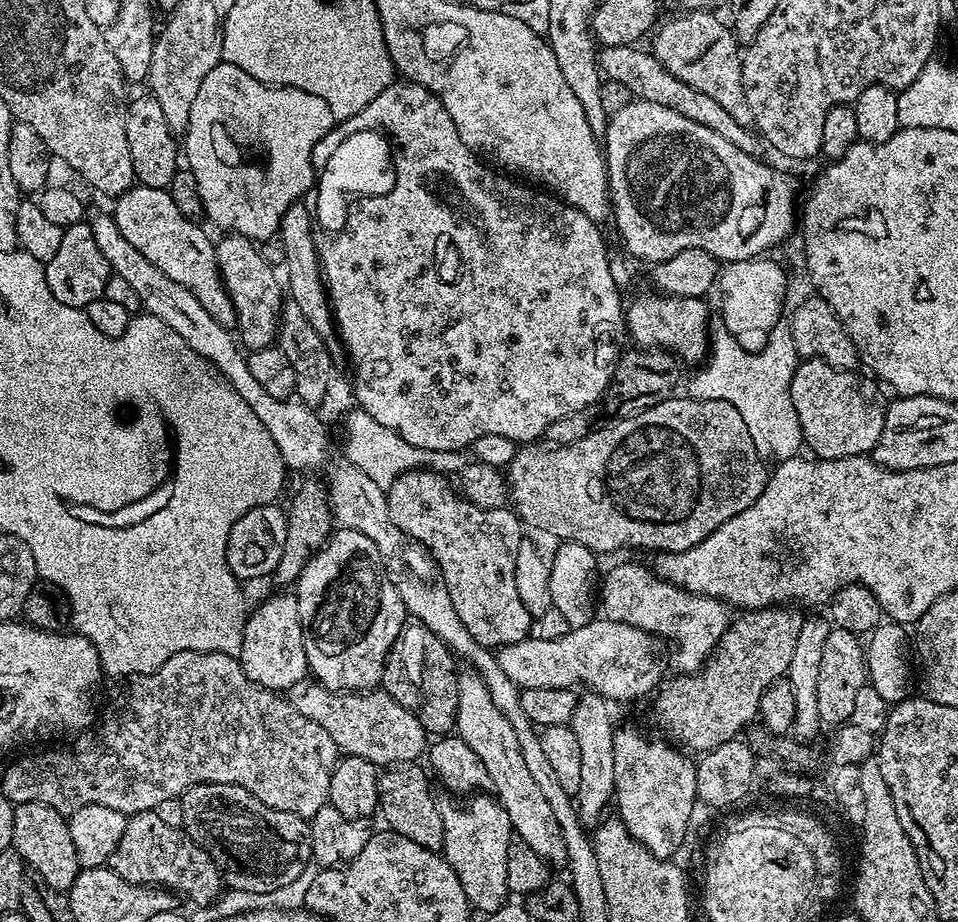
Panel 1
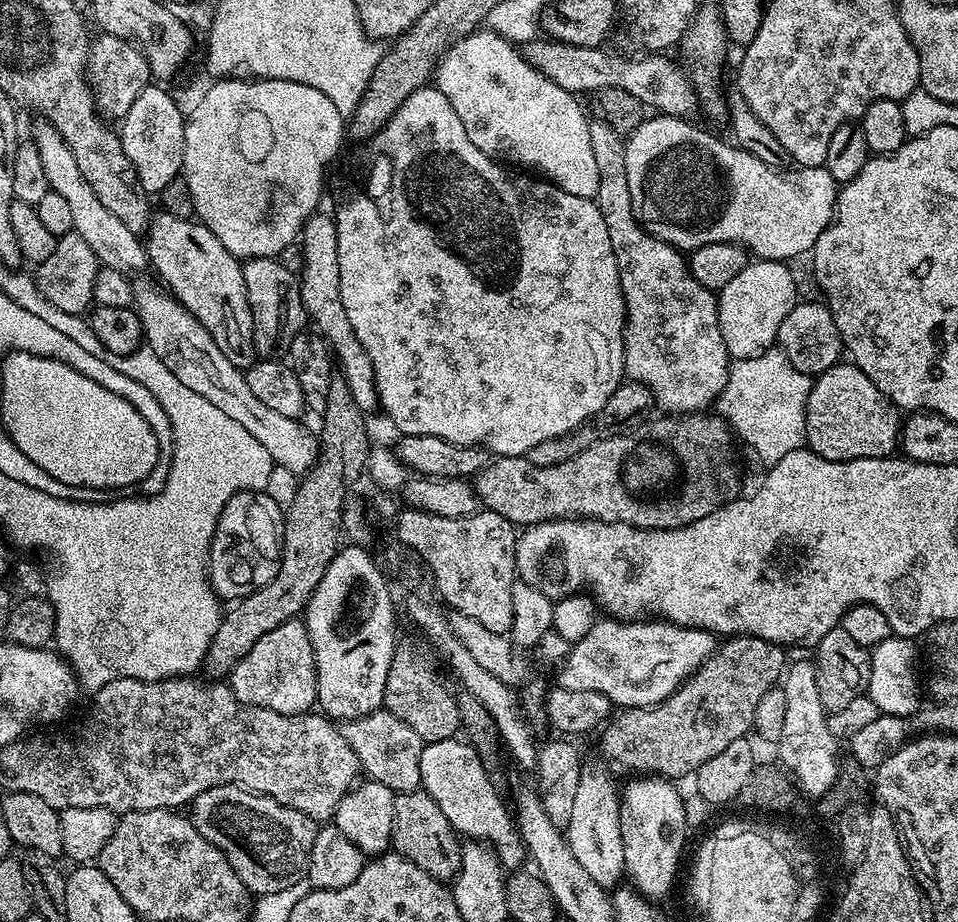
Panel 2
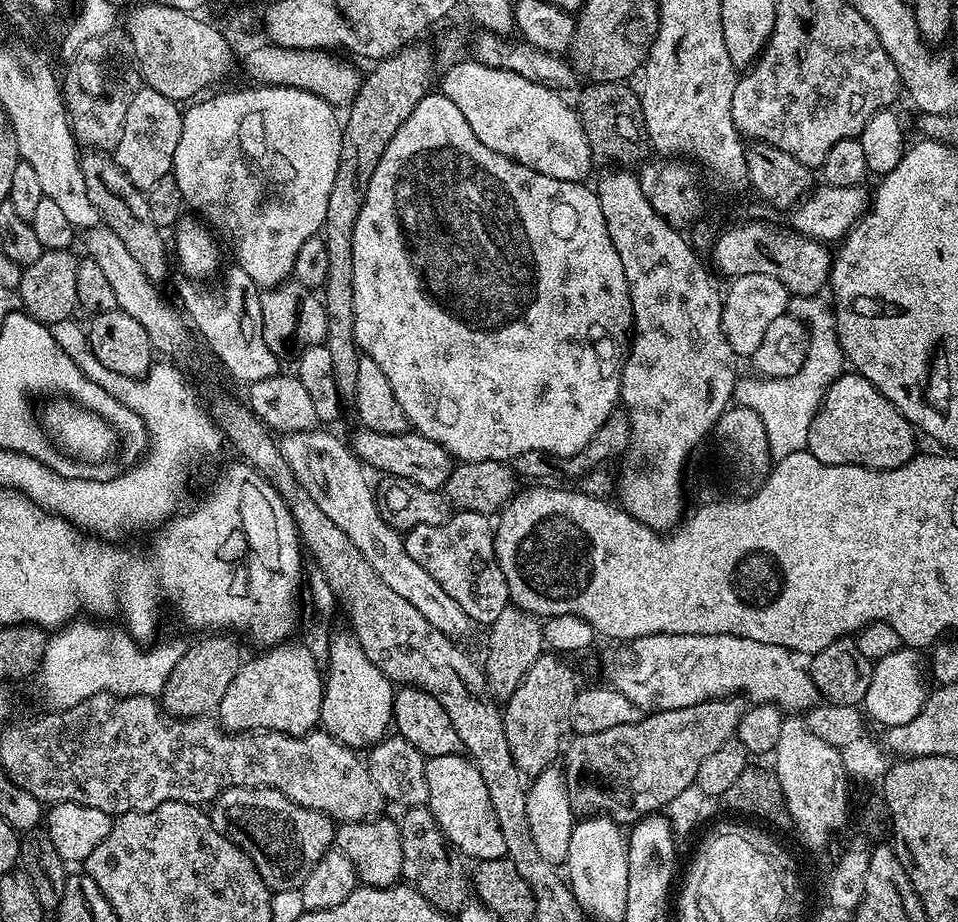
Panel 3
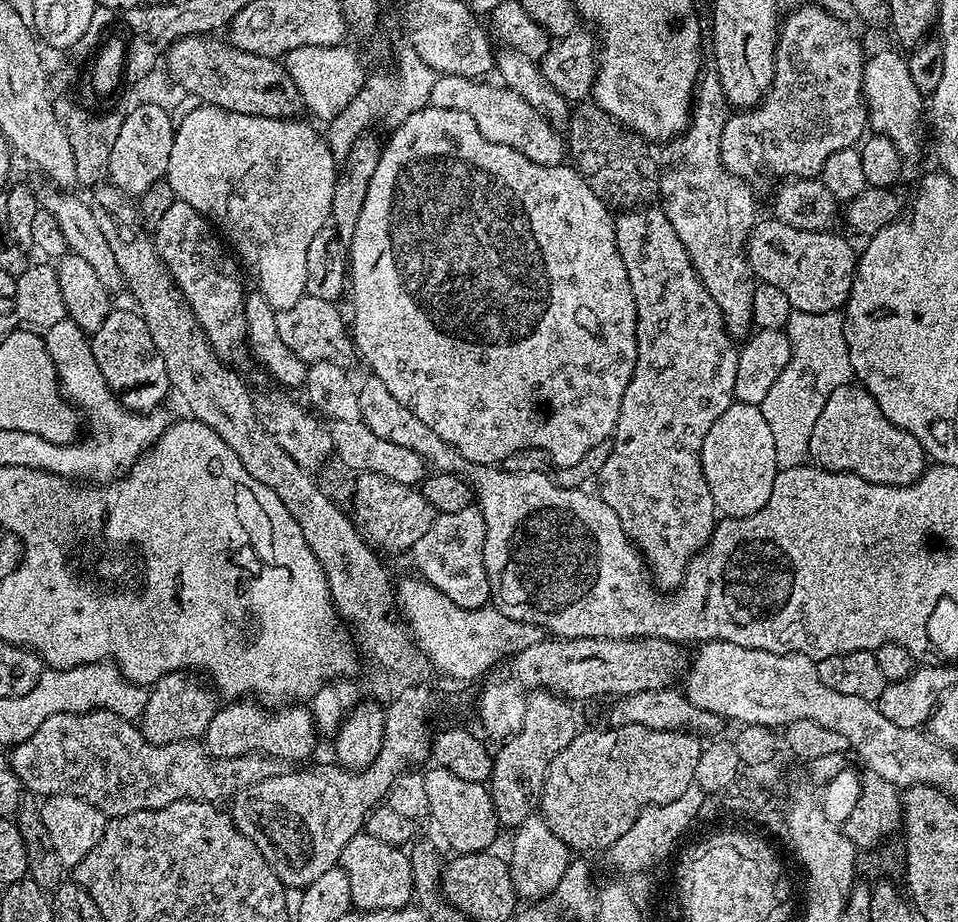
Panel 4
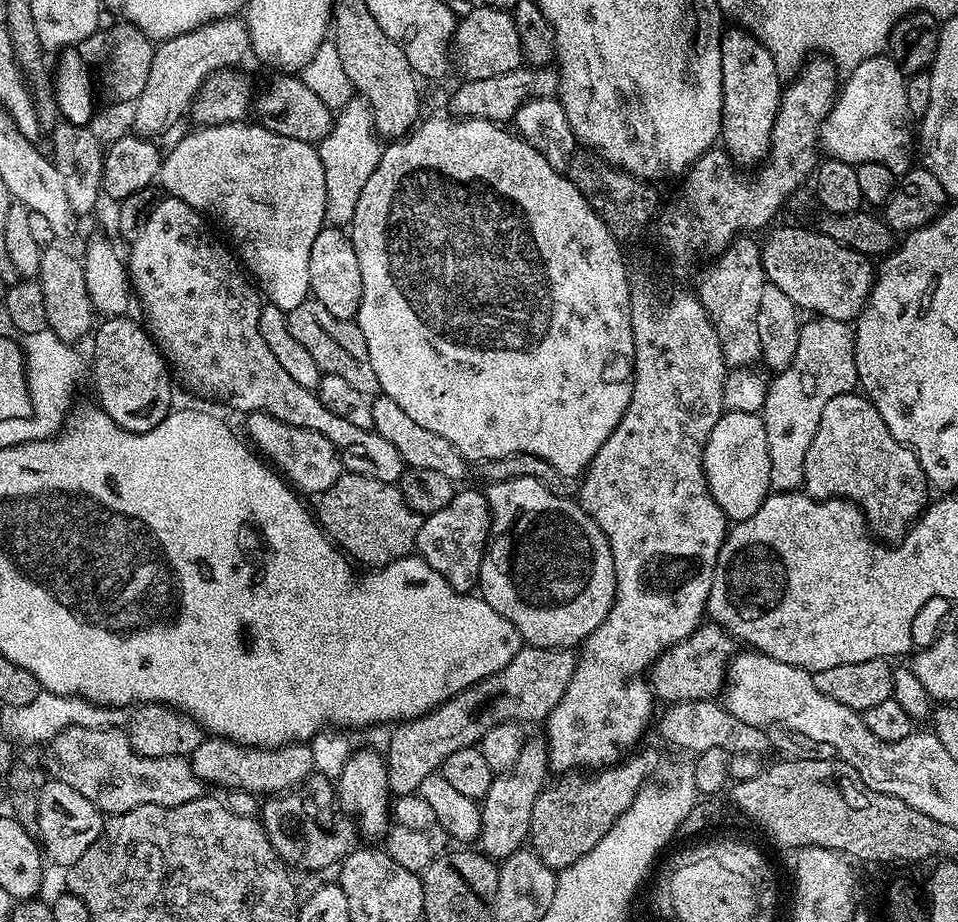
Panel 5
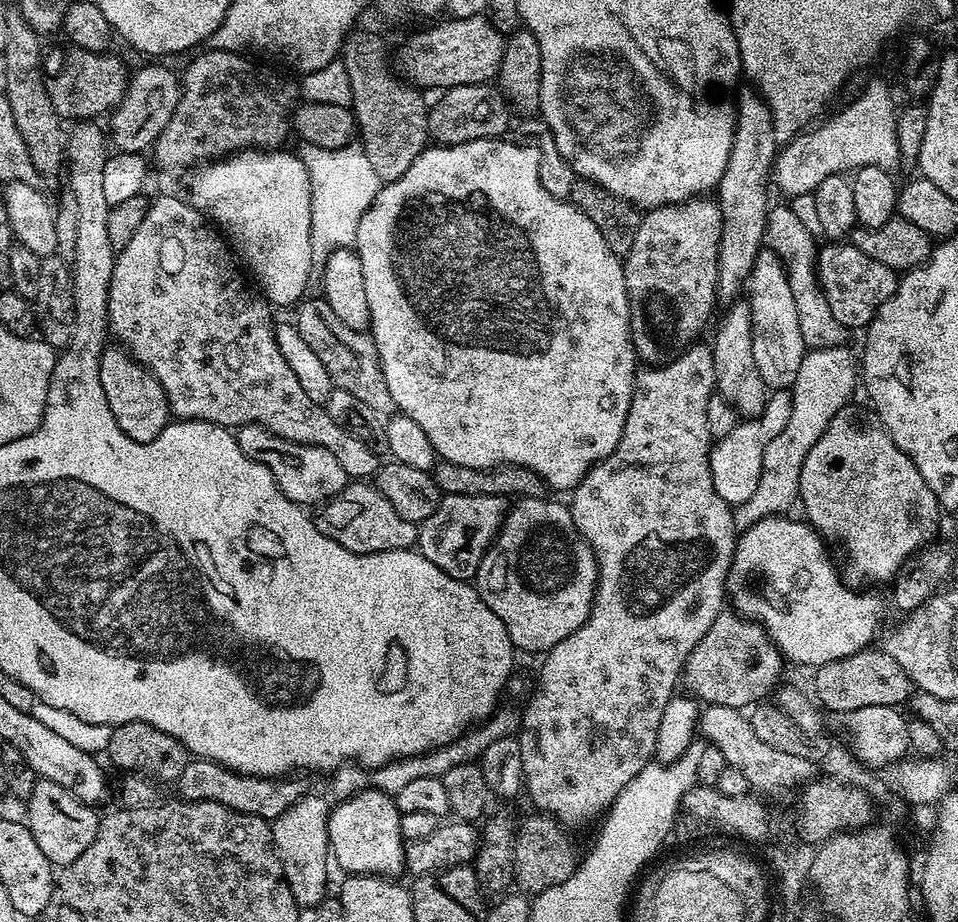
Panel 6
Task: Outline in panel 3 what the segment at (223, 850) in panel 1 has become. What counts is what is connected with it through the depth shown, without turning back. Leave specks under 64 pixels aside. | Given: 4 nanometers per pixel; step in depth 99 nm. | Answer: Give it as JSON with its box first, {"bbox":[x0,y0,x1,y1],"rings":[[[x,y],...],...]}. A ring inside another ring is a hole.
{"bbox":[210,788,337,892],"rings":[[[227,788],[210,804],[212,824],[231,844],[237,844],[254,862],[262,882],[273,892],[301,888],[314,866],[333,847],[337,825],[331,816],[318,810],[310,810],[295,804],[277,788]]]}

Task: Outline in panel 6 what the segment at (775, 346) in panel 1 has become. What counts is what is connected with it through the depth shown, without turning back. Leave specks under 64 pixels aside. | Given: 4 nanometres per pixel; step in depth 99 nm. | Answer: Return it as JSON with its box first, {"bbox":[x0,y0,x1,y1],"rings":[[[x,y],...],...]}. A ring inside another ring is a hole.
{"bbox":[735,346,858,530],"rings":[[[848,346],[833,348],[813,348],[805,351],[802,366],[798,366],[798,378],[790,389],[793,409],[790,422],[783,427],[779,435],[771,439],[762,454],[761,477],[758,486],[748,501],[735,509],[737,529],[743,530],[771,516],[778,516],[789,511],[788,507],[800,499],[800,479],[802,462],[810,454],[810,446],[822,438],[822,430],[830,426],[830,418],[838,410],[849,407],[852,391],[858,388],[858,360],[852,357]]]}

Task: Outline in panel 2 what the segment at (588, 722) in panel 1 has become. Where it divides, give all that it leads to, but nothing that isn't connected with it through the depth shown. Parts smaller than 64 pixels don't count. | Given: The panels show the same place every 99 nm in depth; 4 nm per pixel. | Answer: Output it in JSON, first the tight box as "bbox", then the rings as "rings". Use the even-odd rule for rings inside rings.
{"bbox":[566,763,624,890],"rings":[[[581,763],[578,791],[574,794],[574,806],[566,829],[566,839],[574,858],[605,890],[612,890],[621,883],[624,871],[624,847],[622,846],[622,826],[620,825],[620,798],[618,784],[603,768],[605,765]]]}

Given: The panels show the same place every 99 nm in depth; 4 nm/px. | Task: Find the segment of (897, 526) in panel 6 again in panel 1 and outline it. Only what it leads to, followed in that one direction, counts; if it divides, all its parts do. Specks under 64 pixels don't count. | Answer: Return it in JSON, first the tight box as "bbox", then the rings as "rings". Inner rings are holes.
{"bbox":[791,359,886,460],"rings":[[[801,359],[796,365],[792,379],[791,398],[794,410],[798,414],[800,429],[804,435],[804,444],[813,457],[822,460],[837,460],[847,456],[868,456],[876,449],[878,438],[882,438],[884,409],[886,400],[880,397],[877,381],[872,378],[863,380],[856,372],[847,372],[830,366],[825,360]]]}

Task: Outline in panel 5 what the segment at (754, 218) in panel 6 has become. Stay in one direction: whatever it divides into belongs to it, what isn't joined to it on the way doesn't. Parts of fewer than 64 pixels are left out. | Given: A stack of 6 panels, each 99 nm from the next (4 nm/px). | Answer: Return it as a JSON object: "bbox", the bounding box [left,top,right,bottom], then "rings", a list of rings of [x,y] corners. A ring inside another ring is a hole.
{"bbox":[720,27,782,166],"rings":[[[743,27],[732,28],[720,37],[722,50],[722,122],[720,135],[723,151],[737,165],[756,166],[768,155],[772,147],[772,131],[778,118],[782,77],[774,66],[774,58],[751,31]]]}

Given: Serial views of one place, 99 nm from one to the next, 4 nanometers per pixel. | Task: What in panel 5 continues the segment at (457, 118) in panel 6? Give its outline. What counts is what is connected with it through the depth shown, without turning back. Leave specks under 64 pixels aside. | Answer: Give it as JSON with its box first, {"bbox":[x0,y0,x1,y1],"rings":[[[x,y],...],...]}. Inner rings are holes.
{"bbox":[449,66,559,124],"rings":[[[521,66],[507,71],[506,74],[484,79],[467,79],[463,83],[449,95],[449,113],[459,119],[485,119],[499,124],[513,121],[517,110],[534,93],[537,96],[552,96],[559,91],[559,75],[548,66],[539,69]]]}

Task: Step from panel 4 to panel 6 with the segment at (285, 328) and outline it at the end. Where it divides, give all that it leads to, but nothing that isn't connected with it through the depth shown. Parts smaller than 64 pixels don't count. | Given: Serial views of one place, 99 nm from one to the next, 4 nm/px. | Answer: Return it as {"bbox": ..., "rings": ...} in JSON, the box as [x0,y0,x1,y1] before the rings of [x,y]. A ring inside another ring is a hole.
{"bbox":[294,298,397,418],"rings":[[[323,298],[305,299],[295,312],[294,323],[298,334],[302,334],[302,339],[310,346],[310,350],[314,350],[314,355],[320,359],[322,366],[326,366],[326,374],[330,374],[333,385],[354,394],[382,418],[391,417],[397,407],[394,398],[390,398],[390,386],[386,386],[386,374],[382,374],[380,355],[371,335],[368,332],[350,330],[350,326],[345,326],[340,321],[338,314],[330,310]]]}

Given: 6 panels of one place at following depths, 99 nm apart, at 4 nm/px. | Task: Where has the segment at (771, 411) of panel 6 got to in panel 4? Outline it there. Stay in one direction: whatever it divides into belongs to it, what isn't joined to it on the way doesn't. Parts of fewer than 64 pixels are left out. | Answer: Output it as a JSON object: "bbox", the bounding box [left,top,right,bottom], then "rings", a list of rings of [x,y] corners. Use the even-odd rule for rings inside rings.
{"bbox":[700,401,779,517],"rings":[[[733,401],[711,424],[700,447],[700,461],[711,497],[723,517],[749,517],[766,506],[779,468],[770,426],[766,426],[759,405]]]}

